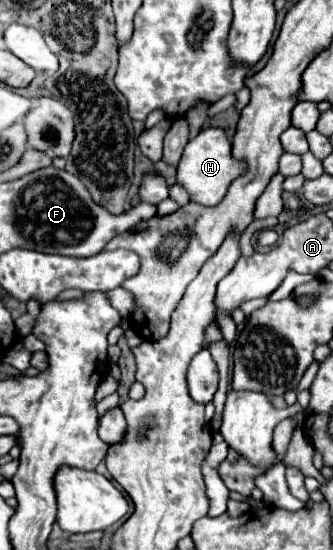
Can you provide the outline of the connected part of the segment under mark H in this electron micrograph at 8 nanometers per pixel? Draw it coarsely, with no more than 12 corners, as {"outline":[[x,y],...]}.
{"outline":[[224,130],[186,144],[176,184],[214,206],[244,172]]}

